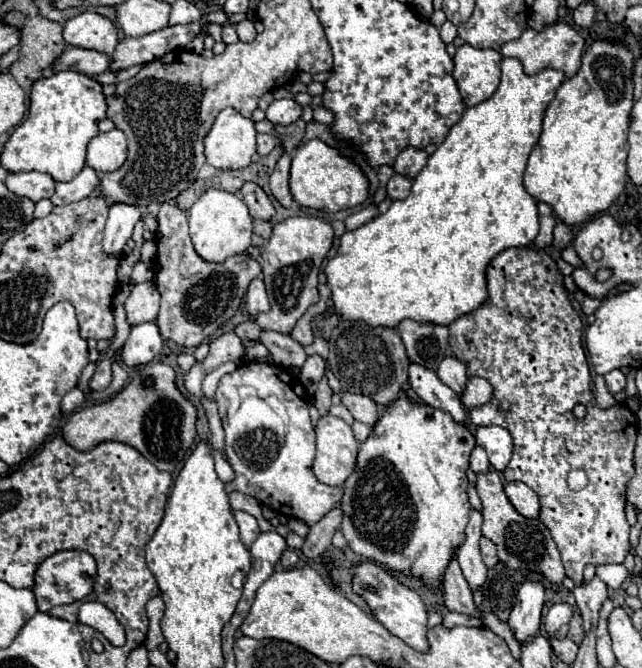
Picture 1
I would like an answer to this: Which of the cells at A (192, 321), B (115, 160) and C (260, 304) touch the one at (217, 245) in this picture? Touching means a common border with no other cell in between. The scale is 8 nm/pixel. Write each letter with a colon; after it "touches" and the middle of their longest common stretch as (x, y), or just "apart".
A: touches (197, 251)
B: apart
C: apart

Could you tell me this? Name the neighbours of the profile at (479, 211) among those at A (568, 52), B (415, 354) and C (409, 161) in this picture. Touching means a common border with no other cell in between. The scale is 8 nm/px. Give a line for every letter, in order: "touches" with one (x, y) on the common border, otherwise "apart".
A: touches (536, 72)
B: touches (421, 322)
C: touches (422, 168)

